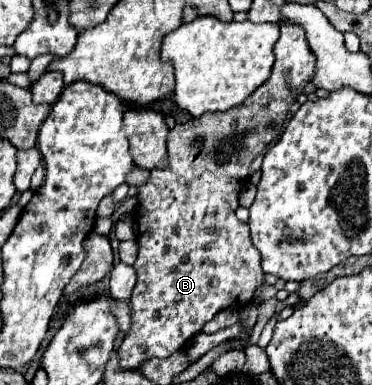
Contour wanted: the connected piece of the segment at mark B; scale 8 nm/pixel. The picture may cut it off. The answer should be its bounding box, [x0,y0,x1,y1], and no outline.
[118,25,314,369]

